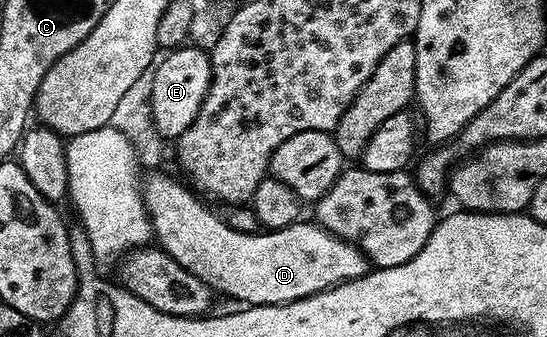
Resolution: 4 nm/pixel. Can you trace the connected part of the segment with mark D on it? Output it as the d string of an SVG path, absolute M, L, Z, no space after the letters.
M160 169L153 170L142 179L144 207L148 210L148 220L152 222L155 242L160 250L174 257L174 261L178 261L182 269L194 273L194 277L202 280L207 287L212 288L213 292L220 294L221 291L222 294L237 299L240 302L237 304L265 307L279 303L293 303L319 291L336 287L340 283L345 283L347 279L357 279L367 275L370 270L367 257L353 243L332 235L315 221L292 223L280 231L264 229L257 234L239 232L223 218L219 219L208 208L211 206L189 186L183 182L180 184L178 180L171 179L162 172Z

